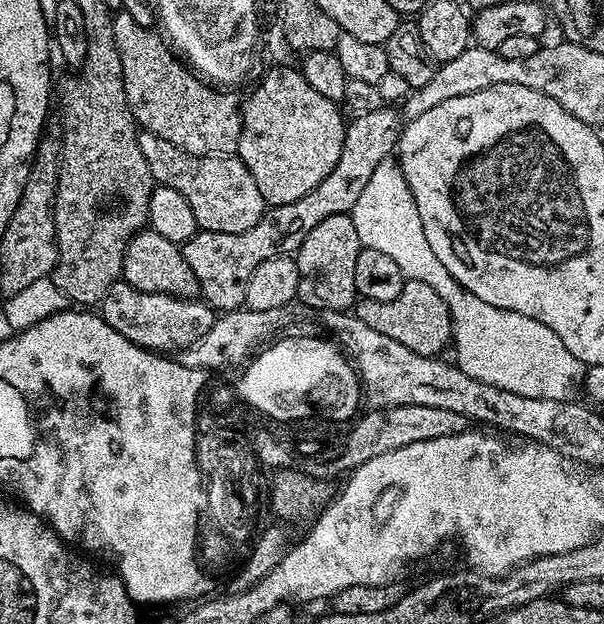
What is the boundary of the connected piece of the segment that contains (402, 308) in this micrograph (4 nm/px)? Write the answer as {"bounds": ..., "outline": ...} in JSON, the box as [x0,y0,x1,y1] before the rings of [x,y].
{"bounds":[353,280,451,358],"outline":[[[410,280],[404,281],[401,288],[401,296],[394,300],[369,300],[359,298],[353,310],[354,317],[365,320],[369,328],[381,332],[385,336],[397,340],[397,344],[405,344],[409,352],[417,352],[426,358],[433,358],[442,355],[443,349],[448,349],[451,337],[451,317],[449,308],[429,284],[421,284]]]}

